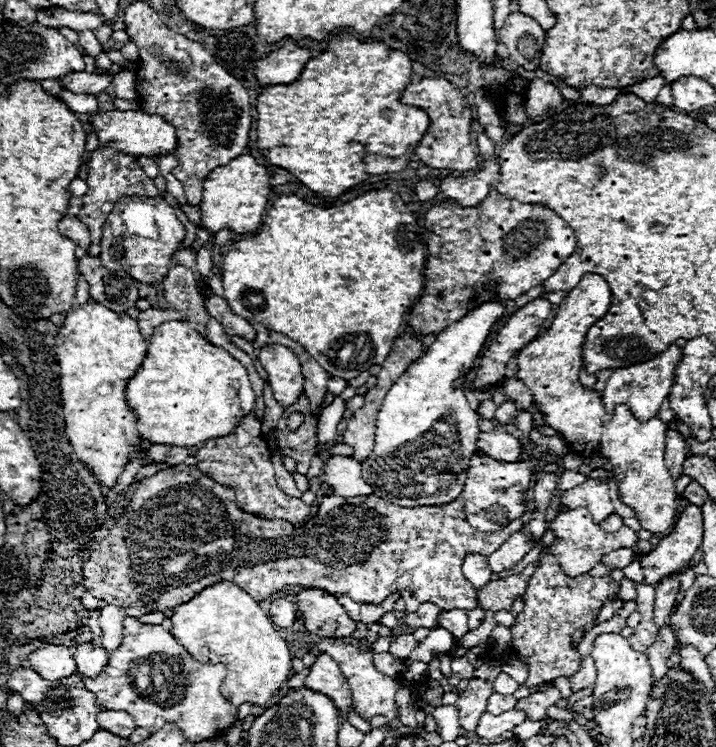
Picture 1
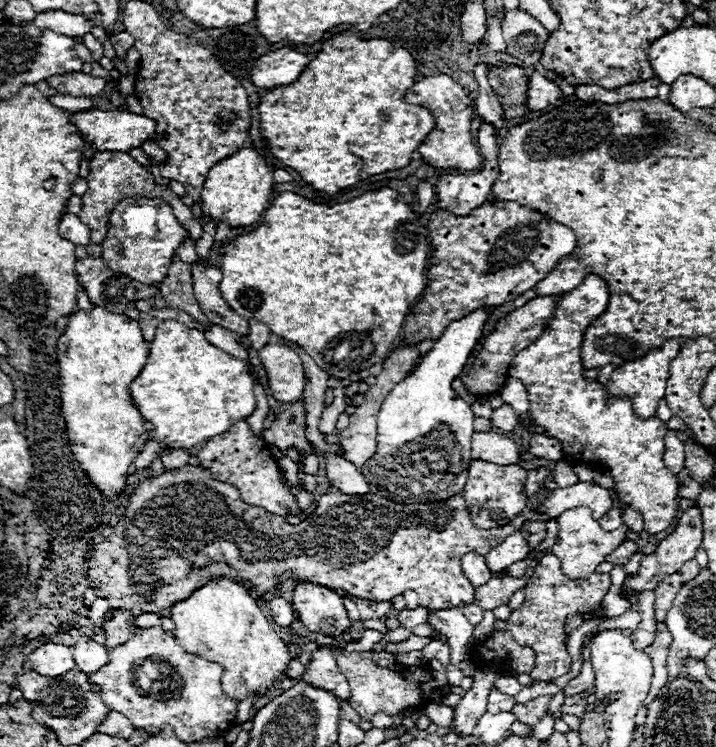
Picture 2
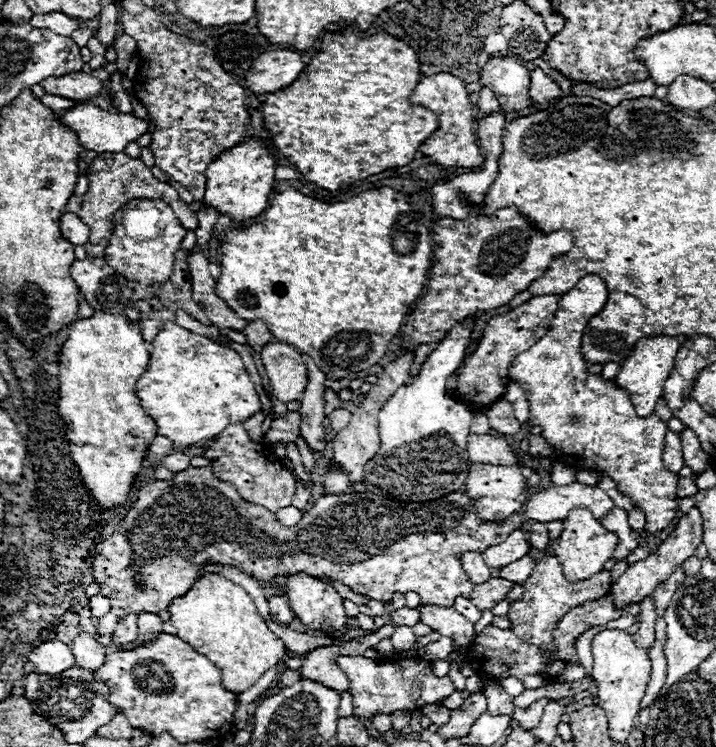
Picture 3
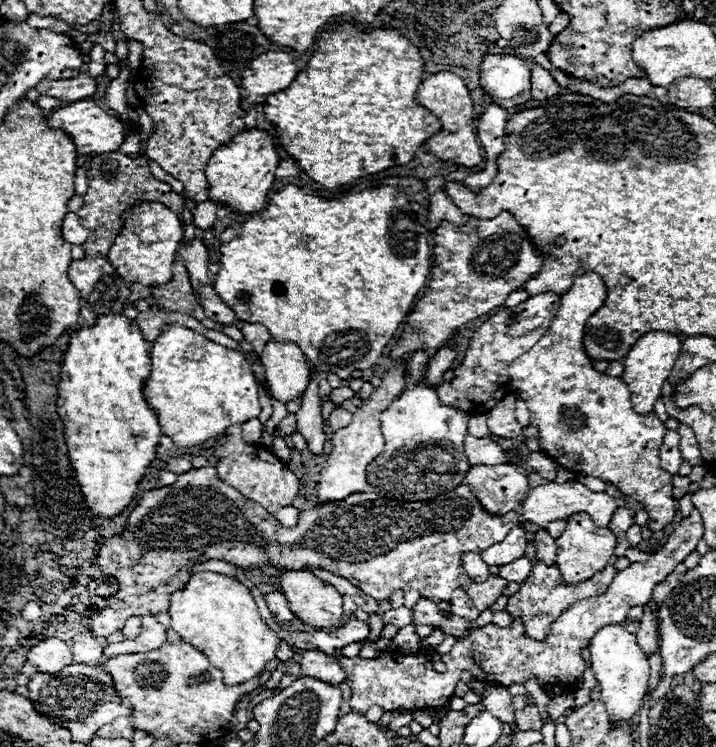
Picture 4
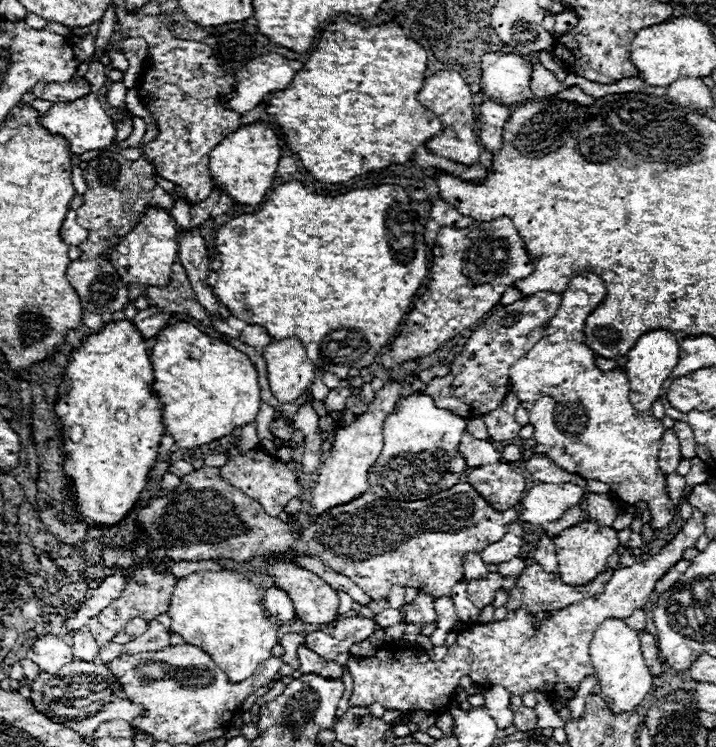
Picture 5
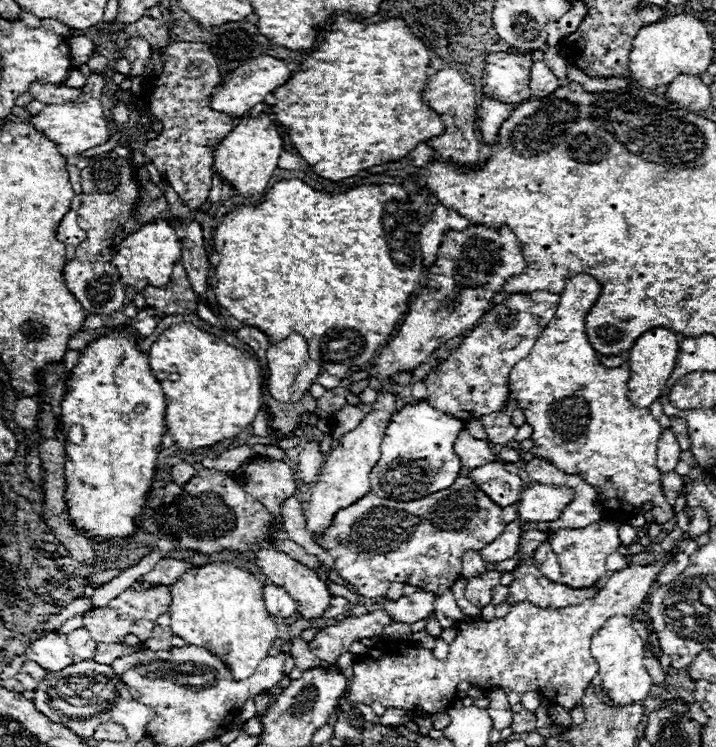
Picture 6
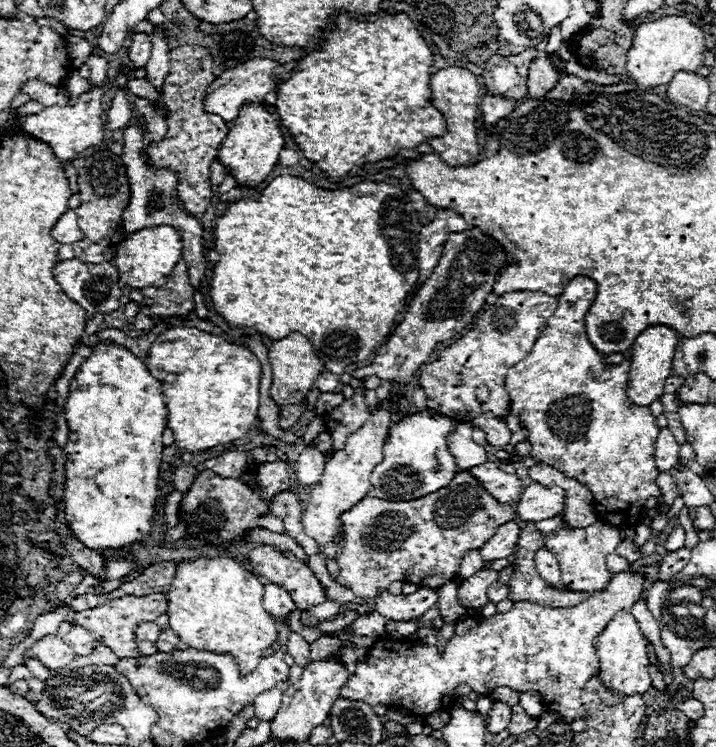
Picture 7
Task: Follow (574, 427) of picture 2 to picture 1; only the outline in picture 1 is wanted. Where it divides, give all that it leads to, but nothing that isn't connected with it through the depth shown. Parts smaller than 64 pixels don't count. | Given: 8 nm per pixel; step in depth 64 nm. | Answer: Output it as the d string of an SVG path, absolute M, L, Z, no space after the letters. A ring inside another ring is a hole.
M586 274L580 284L558 304L546 332L518 354L518 376L532 390L534 404L544 414L546 424L556 428L566 438L570 450L588 456L598 444L602 444L600 454L610 458L614 466L620 502L636 512L644 530L660 534L668 530L678 516L678 494L664 464L666 424L658 418L640 422L630 410L626 410L626 406L618 406L614 414L608 416L602 408L600 394L588 392L578 382L586 332L610 310L610 304L612 292L608 282L600 274Z

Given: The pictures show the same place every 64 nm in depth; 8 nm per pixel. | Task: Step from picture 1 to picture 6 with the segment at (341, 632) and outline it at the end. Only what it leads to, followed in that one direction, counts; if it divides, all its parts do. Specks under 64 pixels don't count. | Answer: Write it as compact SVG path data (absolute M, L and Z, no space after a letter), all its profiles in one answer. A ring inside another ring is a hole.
M258 550L256 552L256 564L260 566L260 572L272 582L272 584L278 584L282 588L286 588L286 592L290 592L290 596L294 598L296 602L296 608L298 608L298 614L306 620L312 620L312 618L322 618L330 606L330 600L332 600L332 594L328 590L328 586L324 584L324 580L320 580L316 576L316 572L312 572L310 568L302 566L300 562L292 560L288 554L284 552L276 552L276 550Z

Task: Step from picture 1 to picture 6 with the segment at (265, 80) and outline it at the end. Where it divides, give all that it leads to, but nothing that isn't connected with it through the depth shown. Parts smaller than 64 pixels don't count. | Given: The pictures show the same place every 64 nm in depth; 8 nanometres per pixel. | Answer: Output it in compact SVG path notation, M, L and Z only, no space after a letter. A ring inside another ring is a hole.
M258 56L248 60L244 66L236 68L234 72L230 72L224 82L214 88L214 96L212 96L212 108L218 108L218 112L230 112L232 116L244 116L250 108L254 108L256 104L264 102L264 96L274 92L278 86L284 86L290 80L292 72L288 70L284 60L272 58L272 56Z

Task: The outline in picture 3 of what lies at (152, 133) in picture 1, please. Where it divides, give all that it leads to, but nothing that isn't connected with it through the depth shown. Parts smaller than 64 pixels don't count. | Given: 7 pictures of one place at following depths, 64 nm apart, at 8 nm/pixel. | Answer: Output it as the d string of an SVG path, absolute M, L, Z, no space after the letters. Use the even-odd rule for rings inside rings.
M80 104L70 108L64 116L60 116L60 122L78 134L78 140L86 150L94 150L94 152L122 152L126 144L136 142L142 134L148 132L146 120L122 112L110 114L94 104Z

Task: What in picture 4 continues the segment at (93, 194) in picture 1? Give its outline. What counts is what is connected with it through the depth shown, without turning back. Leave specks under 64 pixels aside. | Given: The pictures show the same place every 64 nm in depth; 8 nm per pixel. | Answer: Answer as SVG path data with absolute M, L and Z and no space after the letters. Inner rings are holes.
M102 152L88 164L86 174L88 174L90 186L88 186L88 192L82 196L84 206L76 212L78 218L82 220L82 224L86 224L86 228L92 230L88 240L82 244L86 257L96 258L108 255L110 244L114 242L118 232L124 228L122 218L120 218L122 212L140 202L162 202L170 210L174 210L182 218L184 224L194 222L194 216L186 208L180 194L174 192L174 188L170 184L160 182L150 174L148 160L144 156L128 158L126 154L120 154L120 152Z

